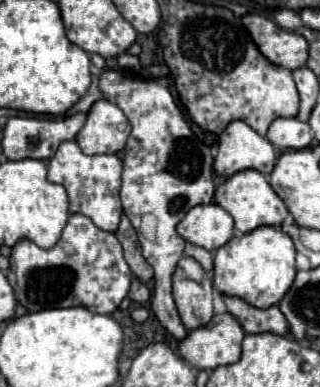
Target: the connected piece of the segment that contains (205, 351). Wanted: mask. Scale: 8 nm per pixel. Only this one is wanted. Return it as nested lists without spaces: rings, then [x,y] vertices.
[[[216,314],[206,326],[200,326],[196,330],[192,330],[186,340],[182,340],[180,344],[180,354],[182,358],[192,364],[198,370],[210,370],[216,366],[224,366],[224,364],[234,364],[240,360],[240,352],[242,352],[242,338],[246,336],[244,328],[240,326],[240,322],[230,314]]]

